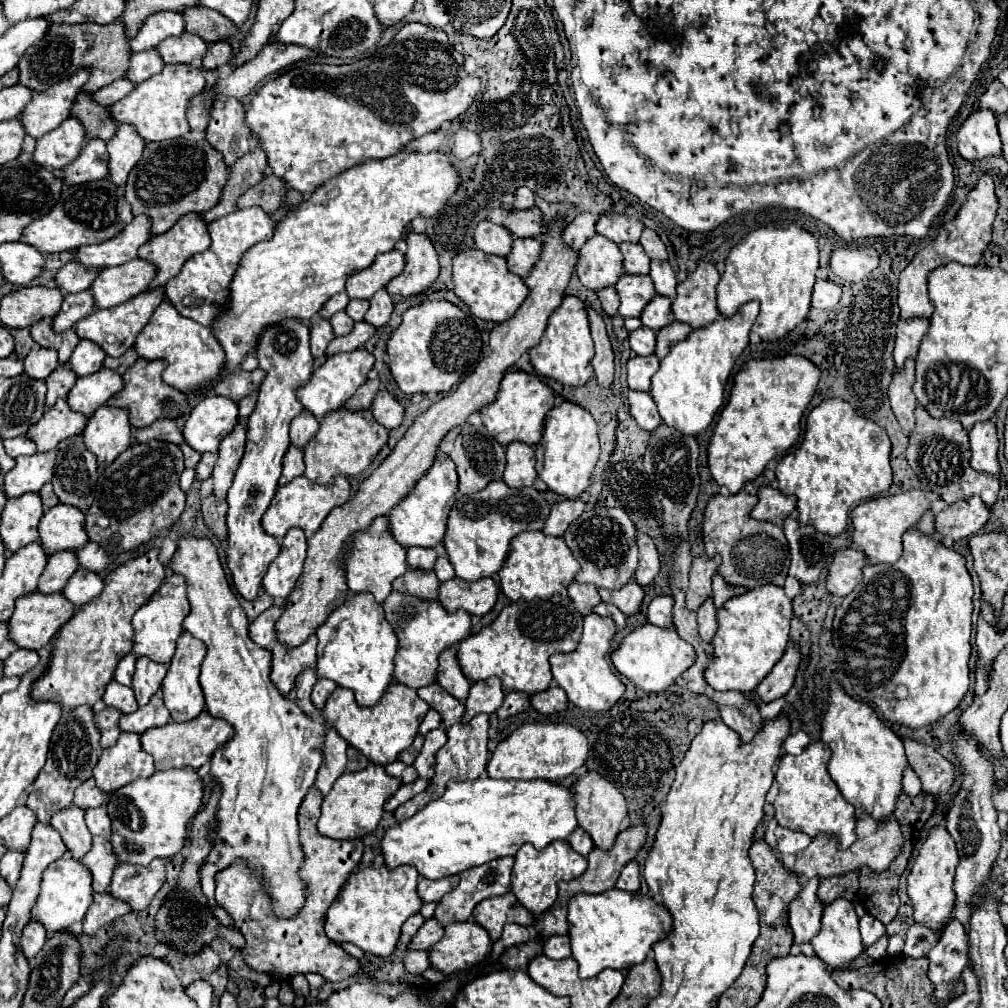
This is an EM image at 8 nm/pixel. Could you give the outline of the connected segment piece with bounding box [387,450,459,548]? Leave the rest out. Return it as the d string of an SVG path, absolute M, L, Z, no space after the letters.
M437 452L433 466L427 470L427 474L417 480L415 488L399 502L391 512L387 514L389 518L389 532L395 536L399 544L405 548L411 546L423 546L423 548L435 548L443 542L445 536L445 522L449 518L449 510L453 508L455 494L457 494L457 470L453 460L445 452Z

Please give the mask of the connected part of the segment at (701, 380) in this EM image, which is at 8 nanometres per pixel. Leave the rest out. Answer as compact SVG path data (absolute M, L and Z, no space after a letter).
M757 300L745 302L733 318L719 316L705 328L695 328L687 340L677 342L661 360L651 380L651 396L667 426L675 426L683 434L699 434L711 422L723 404L723 392L731 368L749 344L749 330L759 314Z

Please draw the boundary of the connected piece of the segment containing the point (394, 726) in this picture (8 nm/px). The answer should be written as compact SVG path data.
M393 680L385 690L385 696L371 708L359 706L349 688L337 688L329 696L323 708L323 716L327 722L333 724L333 728L349 746L363 752L369 758L369 762L385 766L389 762L395 762L401 750L413 744L421 718L425 716L427 710L429 710L429 704L423 702L413 688L407 688L405 684L399 684Z

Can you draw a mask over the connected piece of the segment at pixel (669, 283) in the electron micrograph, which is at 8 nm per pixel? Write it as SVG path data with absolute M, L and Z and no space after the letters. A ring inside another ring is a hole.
M651 260L651 270L649 276L655 284L657 294L667 296L667 298L675 298L675 286L677 286L677 278L669 266L667 260Z

